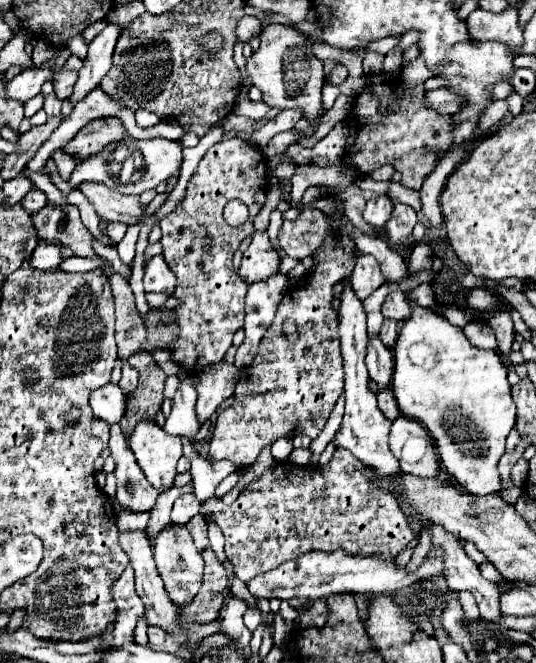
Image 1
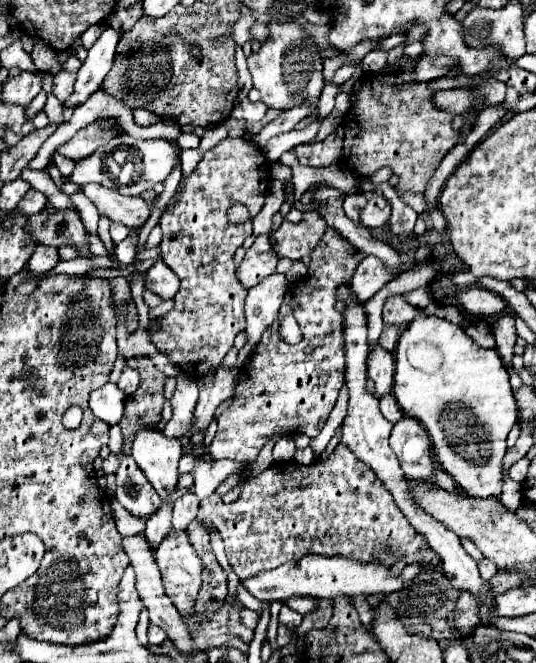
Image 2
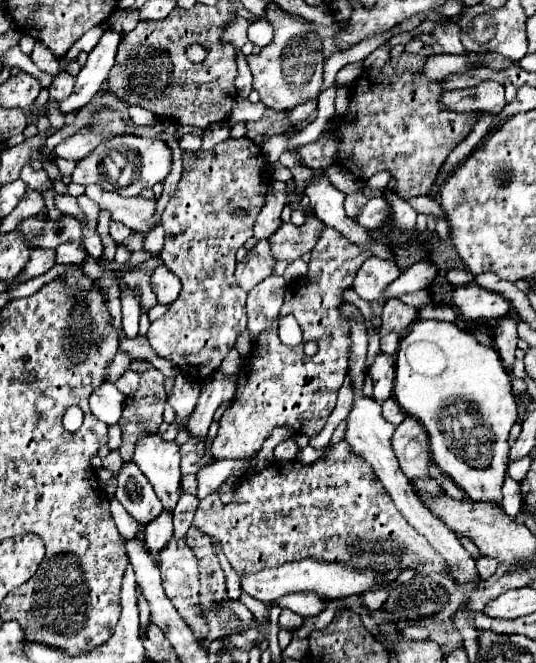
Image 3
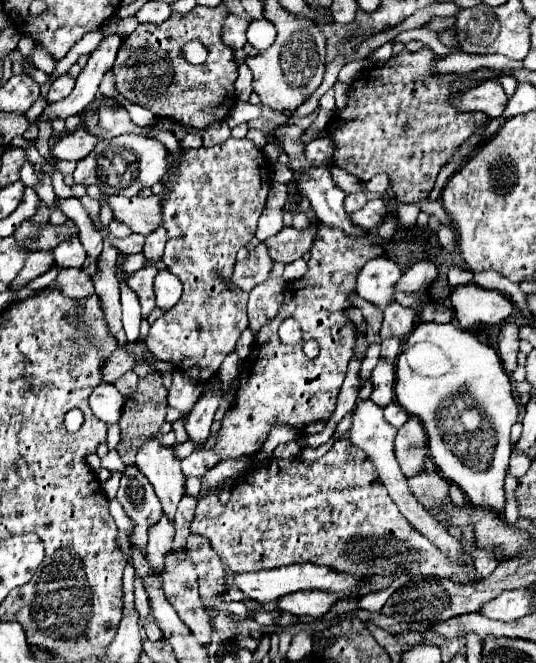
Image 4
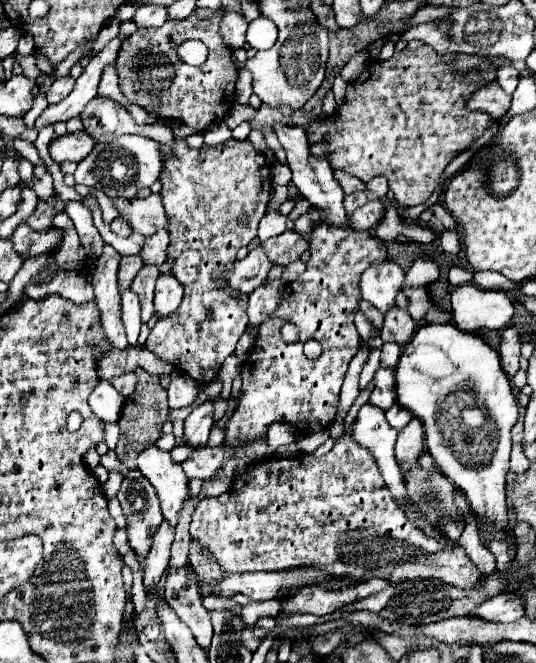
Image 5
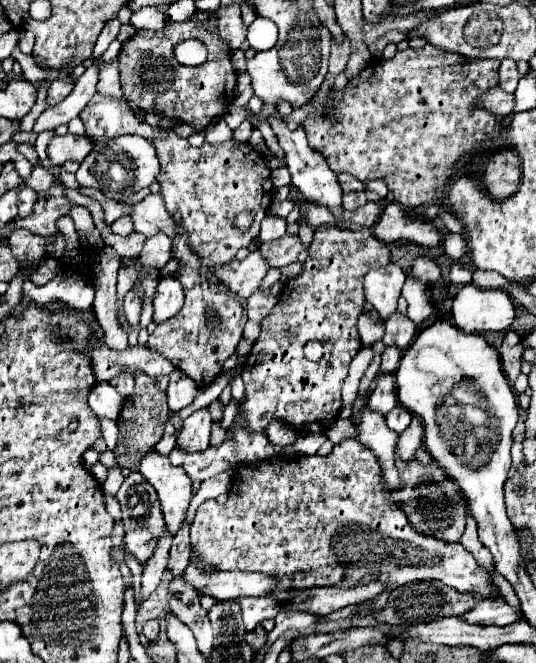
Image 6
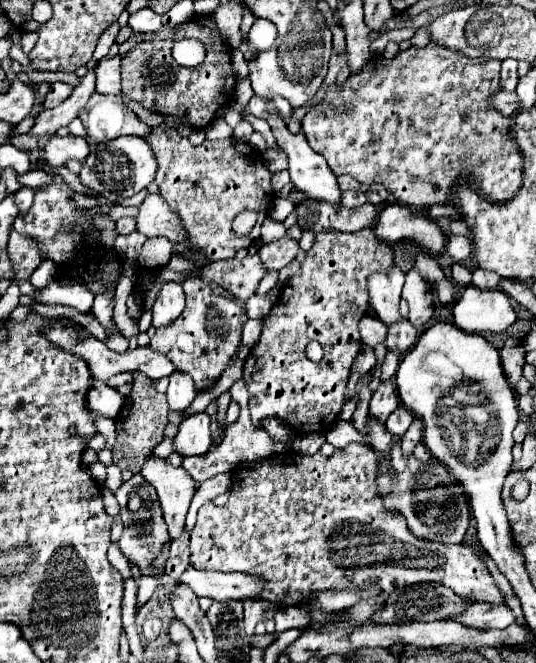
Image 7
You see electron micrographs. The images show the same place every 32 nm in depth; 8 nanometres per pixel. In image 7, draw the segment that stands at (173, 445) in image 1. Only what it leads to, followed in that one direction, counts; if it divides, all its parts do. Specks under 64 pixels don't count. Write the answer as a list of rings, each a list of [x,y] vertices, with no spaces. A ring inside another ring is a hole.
[[[148,456],[140,474],[156,488],[168,532],[172,540],[176,540],[184,530],[184,520],[196,492],[196,482],[184,468],[174,468],[166,460],[154,456]]]

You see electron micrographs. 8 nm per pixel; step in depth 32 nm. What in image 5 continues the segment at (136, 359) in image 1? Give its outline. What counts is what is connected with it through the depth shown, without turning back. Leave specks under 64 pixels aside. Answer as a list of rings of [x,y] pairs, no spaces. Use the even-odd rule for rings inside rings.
[[[140,368],[134,372],[138,378],[136,384],[136,392],[130,394],[130,398],[126,398],[118,426],[120,426],[120,440],[114,448],[118,460],[128,468],[134,470],[136,458],[138,454],[148,448],[150,444],[154,444],[160,436],[162,436],[162,424],[168,420],[168,404],[166,404],[166,390],[160,386],[156,376],[148,376],[148,372],[140,372]]]

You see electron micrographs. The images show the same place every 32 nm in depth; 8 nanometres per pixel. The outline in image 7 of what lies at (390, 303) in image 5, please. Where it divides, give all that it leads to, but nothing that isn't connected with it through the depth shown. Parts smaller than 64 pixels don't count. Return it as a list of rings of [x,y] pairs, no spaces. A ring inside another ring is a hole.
[[[392,266],[386,272],[376,272],[376,276],[368,278],[370,306],[378,314],[378,320],[382,320],[386,326],[400,322],[398,302],[402,284],[404,284],[404,272],[398,266]]]

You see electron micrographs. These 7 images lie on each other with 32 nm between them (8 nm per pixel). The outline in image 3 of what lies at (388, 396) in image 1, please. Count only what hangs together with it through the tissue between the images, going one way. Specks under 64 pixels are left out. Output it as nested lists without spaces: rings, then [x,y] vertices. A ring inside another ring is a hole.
[[[392,398],[392,400],[386,400],[386,402],[382,404],[382,414],[384,414],[384,418],[386,418],[390,424],[394,424],[394,426],[402,424],[404,418],[406,418],[406,412],[396,404],[394,398]]]

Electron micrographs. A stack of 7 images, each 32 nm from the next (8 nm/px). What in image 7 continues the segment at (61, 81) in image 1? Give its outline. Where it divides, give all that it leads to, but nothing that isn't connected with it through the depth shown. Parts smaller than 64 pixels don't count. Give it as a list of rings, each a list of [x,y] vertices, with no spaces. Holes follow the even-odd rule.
[[[54,82],[50,86],[50,92],[44,98],[44,108],[56,108],[58,104],[62,104],[70,94],[72,94],[72,86],[70,84],[62,84],[62,82]]]

